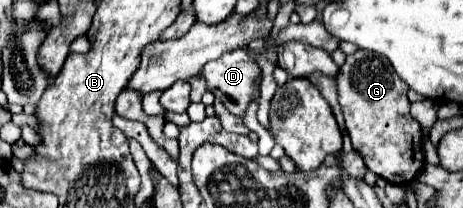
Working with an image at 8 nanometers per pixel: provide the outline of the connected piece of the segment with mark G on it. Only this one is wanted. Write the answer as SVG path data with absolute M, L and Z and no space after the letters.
M357 51L347 57L337 75L339 103L343 107L347 133L367 169L393 185L411 183L425 165L421 125L409 115L407 85L395 77L395 69L379 53Z

